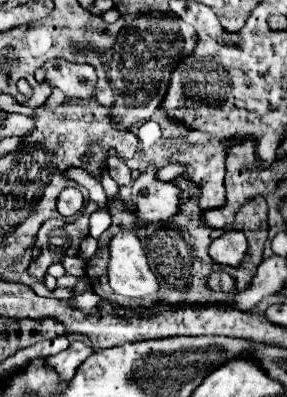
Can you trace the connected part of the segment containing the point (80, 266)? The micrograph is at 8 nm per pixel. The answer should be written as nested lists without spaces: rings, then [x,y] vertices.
[[[64,256],[62,265],[67,274],[80,278],[86,274],[86,262],[78,256]]]

